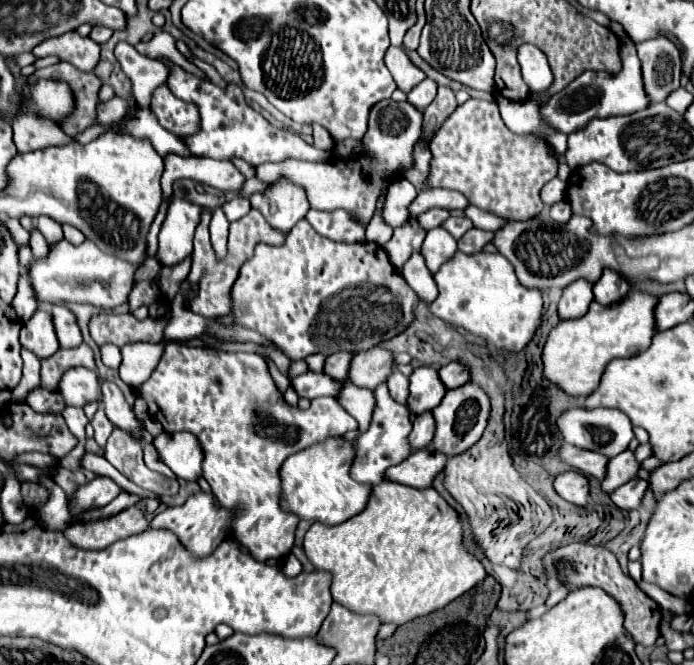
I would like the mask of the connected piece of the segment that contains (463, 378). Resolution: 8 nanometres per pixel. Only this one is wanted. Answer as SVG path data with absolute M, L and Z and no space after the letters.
M451 362L439 370L439 378L441 378L441 382L445 382L447 390L453 390L453 388L459 388L461 384L465 384L469 380L469 372L465 366Z

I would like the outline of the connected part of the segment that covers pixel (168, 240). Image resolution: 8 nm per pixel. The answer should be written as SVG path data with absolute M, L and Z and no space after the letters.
M177 198L169 204L165 222L159 232L159 248L155 254L161 266L175 266L191 256L193 232L199 222L199 214L201 206L187 200Z

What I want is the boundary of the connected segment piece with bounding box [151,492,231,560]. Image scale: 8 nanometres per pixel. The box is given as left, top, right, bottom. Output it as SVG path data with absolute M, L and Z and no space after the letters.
M197 492L197 494L191 494L183 506L169 506L163 512L159 512L151 520L151 528L171 530L179 538L179 542L199 560L199 558L205 558L211 552L215 552L217 544L221 544L225 534L231 530L229 520L231 520L231 514L225 508L215 508L213 498L209 494Z

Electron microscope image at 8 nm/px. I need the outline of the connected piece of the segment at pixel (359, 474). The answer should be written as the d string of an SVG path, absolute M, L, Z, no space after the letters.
M379 384L375 390L375 408L373 408L373 418L369 424L369 430L365 434L359 436L357 440L357 456L353 460L353 468L351 468L351 476L353 480L357 480L359 484L379 484L383 480L383 472L393 466L399 464L401 460L405 460L411 454L407 436L411 432L411 414L403 404L397 404L387 390L387 384Z

